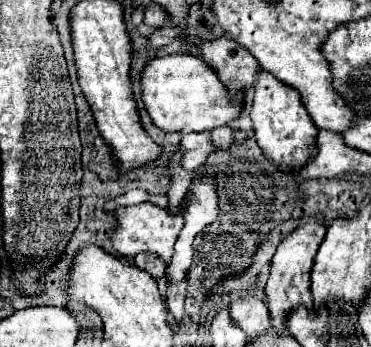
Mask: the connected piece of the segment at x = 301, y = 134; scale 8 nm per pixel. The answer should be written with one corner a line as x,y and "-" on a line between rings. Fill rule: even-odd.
258,70
250,118
254,122
254,134
258,146
262,148
266,158
272,160
280,170
300,168
314,156
314,144
316,144
314,138
318,134
318,128
308,116
310,114
308,110
304,110
302,96
296,88
280,82
266,70

